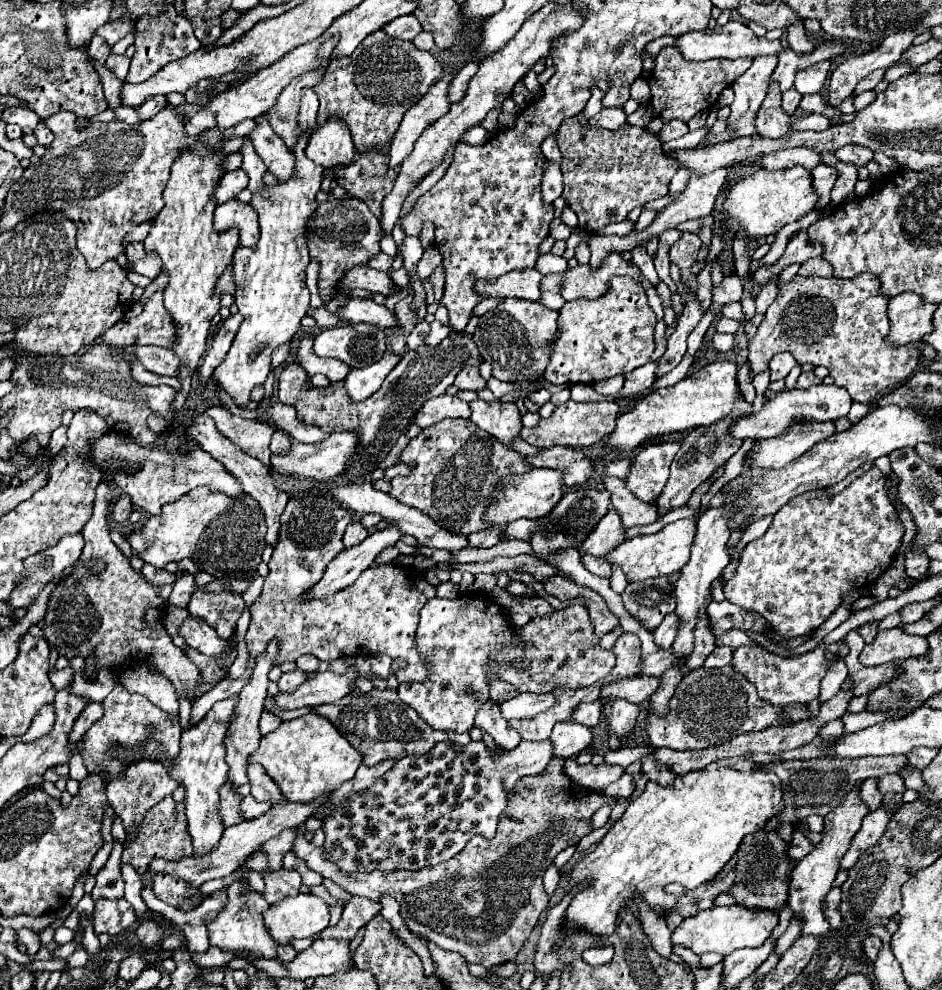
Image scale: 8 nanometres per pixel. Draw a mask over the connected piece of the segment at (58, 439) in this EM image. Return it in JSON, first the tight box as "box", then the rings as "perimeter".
{"box":[48,426,67,456],"perimeter":[[[60,426],[52,433],[49,444],[50,452],[48,452],[48,456],[55,456],[60,452],[61,449],[64,448],[67,442],[66,431],[67,431],[66,427]]]}

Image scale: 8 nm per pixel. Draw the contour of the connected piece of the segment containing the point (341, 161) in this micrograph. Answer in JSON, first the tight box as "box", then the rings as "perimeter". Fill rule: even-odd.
{"box":[306,120,356,168],"perimeter":[[[328,120],[310,136],[306,156],[322,168],[350,164],[356,156],[356,148],[346,124],[342,124],[342,120]]]}

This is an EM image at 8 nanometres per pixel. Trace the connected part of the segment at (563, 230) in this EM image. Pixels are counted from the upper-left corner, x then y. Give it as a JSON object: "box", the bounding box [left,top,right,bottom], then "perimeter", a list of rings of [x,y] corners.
{"box":[549,218,572,241],"perimeter":[[[554,218],[550,224],[549,234],[555,238],[555,240],[566,241],[572,232],[572,228],[566,226],[560,218]]]}

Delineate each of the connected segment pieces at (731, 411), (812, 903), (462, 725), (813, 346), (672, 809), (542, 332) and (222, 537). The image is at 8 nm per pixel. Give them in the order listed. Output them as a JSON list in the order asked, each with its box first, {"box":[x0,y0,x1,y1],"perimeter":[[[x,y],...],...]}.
[{"box":[606,360,752,452],"perimeter":[[[720,360],[706,364],[702,370],[686,376],[674,386],[650,390],[648,394],[638,396],[634,402],[628,404],[628,410],[618,414],[616,428],[606,436],[606,444],[612,450],[620,452],[632,452],[642,442],[654,436],[664,436],[672,432],[690,430],[696,426],[706,426],[710,422],[716,422],[724,416],[744,416],[752,412],[752,404],[748,404],[744,398],[738,398],[738,386],[736,386],[736,362],[732,360]]]},{"box":[788,788,868,938],"perimeter":[[[858,788],[854,790],[854,796],[842,804],[842,808],[834,808],[830,816],[826,816],[826,824],[830,828],[824,828],[822,832],[822,842],[810,852],[810,856],[804,856],[796,868],[792,870],[792,882],[790,882],[790,896],[788,896],[788,906],[792,908],[794,916],[802,922],[802,934],[800,936],[816,936],[824,938],[830,932],[830,924],[824,916],[824,898],[828,890],[832,888],[832,882],[836,880],[836,874],[840,870],[840,860],[850,848],[850,842],[854,834],[860,830],[862,818],[868,814],[868,806],[858,798]]]},{"box":[398,594,526,734],"perimeter":[[[462,594],[458,598],[430,598],[420,612],[420,624],[416,630],[416,644],[422,652],[424,660],[430,664],[430,680],[426,684],[400,684],[398,696],[410,708],[414,708],[420,718],[432,724],[434,730],[454,732],[454,734],[470,734],[474,728],[476,712],[490,700],[490,682],[494,680],[486,672],[486,664],[494,660],[494,664],[512,664],[514,668],[522,666],[522,654],[526,650],[526,642],[522,640],[520,632],[508,620],[508,614],[502,606],[498,606],[488,594]]]},{"box":[748,276,918,404],"perimeter":[[[796,276],[790,284],[778,284],[780,292],[776,302],[766,310],[756,336],[748,342],[748,366],[750,376],[768,370],[770,360],[780,352],[790,352],[798,364],[814,364],[830,370],[836,386],[844,386],[854,402],[870,404],[872,398],[886,394],[900,382],[906,382],[918,368],[918,342],[906,348],[888,348],[884,342],[888,332],[886,304],[888,298],[878,292],[876,276],[856,276],[852,280],[842,278],[802,278]]]},{"box":[562,756,782,938],"perimeter":[[[746,756],[716,760],[702,770],[688,772],[686,776],[678,778],[672,788],[662,788],[654,782],[648,782],[646,790],[634,800],[634,804],[626,808],[622,818],[608,828],[606,836],[596,844],[596,848],[572,866],[566,892],[570,894],[576,886],[582,884],[586,886],[572,896],[572,902],[564,914],[562,936],[568,938],[578,932],[592,934],[596,938],[610,936],[616,930],[620,912],[632,906],[638,898],[648,902],[656,914],[670,912],[676,906],[676,896],[664,890],[670,882],[682,884],[686,892],[706,884],[732,858],[740,840],[756,828],[764,826],[780,810],[782,788],[778,784],[778,776],[758,772],[754,764],[746,760]]]},{"box":[474,298,556,382],"perimeter":[[[506,298],[496,310],[480,316],[474,342],[478,344],[482,358],[492,366],[492,376],[506,382],[542,378],[554,350],[554,342],[550,342],[550,338],[556,334],[556,318],[556,310],[548,310],[540,302],[520,298]]]},{"box":[126,488,266,578],"perimeter":[[[194,488],[192,492],[184,494],[176,502],[164,504],[162,512],[158,516],[146,518],[140,528],[134,528],[126,534],[126,540],[130,542],[134,556],[140,556],[146,564],[152,564],[154,568],[164,568],[168,562],[180,562],[182,558],[190,558],[198,564],[200,570],[212,574],[214,578],[232,576],[232,578],[246,578],[250,572],[256,572],[258,564],[262,562],[262,550],[264,550],[264,534],[266,534],[266,522],[264,514],[258,506],[258,502],[250,496],[230,498],[224,492],[212,492],[208,488]]]}]

